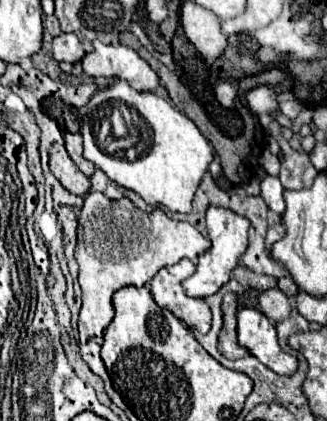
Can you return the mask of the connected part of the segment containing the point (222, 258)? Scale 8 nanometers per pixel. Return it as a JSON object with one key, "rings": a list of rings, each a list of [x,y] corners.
{"rings":[[[208,207],[206,223],[208,223],[208,237],[212,241],[212,247],[198,257],[196,273],[190,279],[186,279],[186,283],[182,283],[186,295],[190,295],[190,297],[214,295],[230,279],[232,269],[238,265],[240,255],[248,247],[248,227],[250,227],[250,221],[246,217],[236,215],[234,211],[228,211],[224,207]]]}

